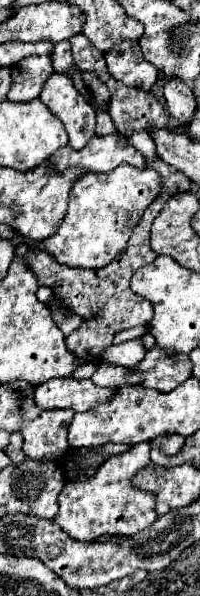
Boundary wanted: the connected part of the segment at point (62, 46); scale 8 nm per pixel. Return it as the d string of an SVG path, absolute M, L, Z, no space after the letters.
M58 42L50 56L54 72L68 74L74 70L74 60L72 60L72 52L70 52L68 42Z

